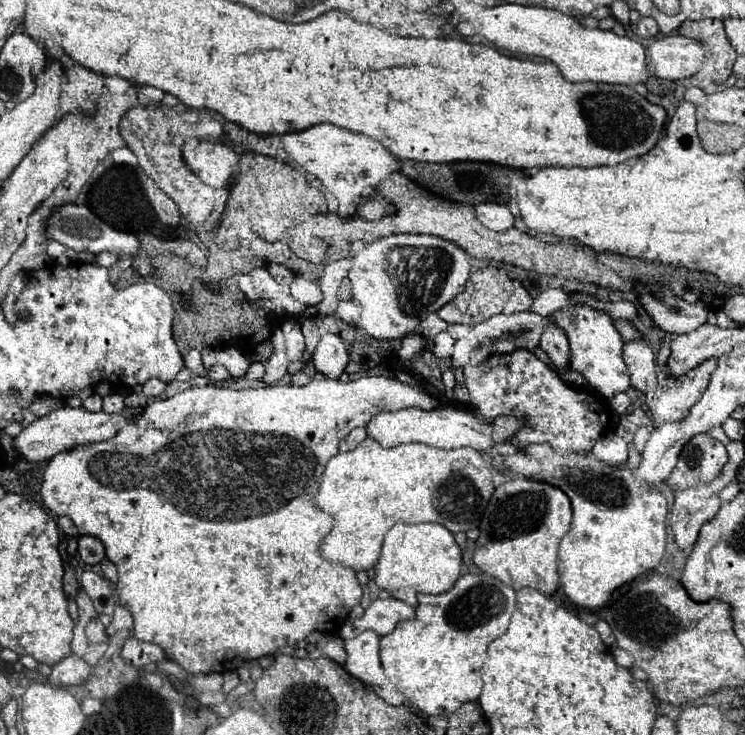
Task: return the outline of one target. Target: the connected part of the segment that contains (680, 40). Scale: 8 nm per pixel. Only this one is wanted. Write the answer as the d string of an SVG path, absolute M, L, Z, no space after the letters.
M680 34L664 36L652 42L646 50L646 56L654 76L666 80L682 80L696 74L706 58L700 40Z

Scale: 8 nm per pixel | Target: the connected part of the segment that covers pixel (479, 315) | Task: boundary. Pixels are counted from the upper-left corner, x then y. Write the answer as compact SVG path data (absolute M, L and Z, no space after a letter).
M482 268L470 274L466 288L462 294L458 294L452 300L452 306L456 308L456 316L458 322L462 324L478 324L484 322L486 318L494 316L494 314L518 314L518 312L526 312L530 308L530 294L526 292L526 288L518 282L518 280L510 280L506 276L506 272L502 268Z

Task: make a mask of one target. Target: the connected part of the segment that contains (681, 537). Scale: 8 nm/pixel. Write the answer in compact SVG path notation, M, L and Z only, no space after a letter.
M698 486L676 492L676 500L670 508L668 522L678 546L688 550L694 544L700 526L718 512L720 504L722 500L716 494L704 496L700 494Z

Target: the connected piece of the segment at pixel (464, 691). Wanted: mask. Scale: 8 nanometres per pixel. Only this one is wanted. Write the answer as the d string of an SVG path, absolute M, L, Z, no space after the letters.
M470 572L444 594L418 594L416 598L414 618L402 620L390 634L380 636L380 662L396 690L426 716L448 718L462 704L478 702L484 686L480 668L486 646L506 632L510 606L496 578Z

